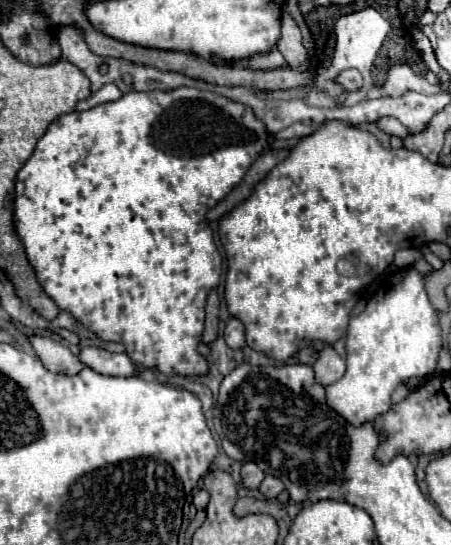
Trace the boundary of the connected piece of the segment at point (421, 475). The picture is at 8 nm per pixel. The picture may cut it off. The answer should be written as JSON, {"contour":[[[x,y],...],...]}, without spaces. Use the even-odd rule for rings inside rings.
{"contour":[[[420,455],[420,456],[421,457],[418,457],[418,464],[415,469],[416,478],[421,491],[426,497],[428,497],[427,485],[425,483],[425,469],[427,467],[427,461],[432,460],[432,457],[429,456],[435,456],[435,455]]]}

